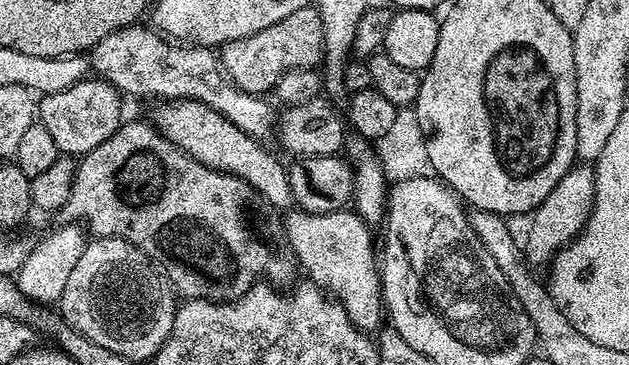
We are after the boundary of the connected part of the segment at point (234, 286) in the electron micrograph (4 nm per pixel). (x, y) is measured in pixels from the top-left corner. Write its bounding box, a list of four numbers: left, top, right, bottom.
[61,121,297,303]

